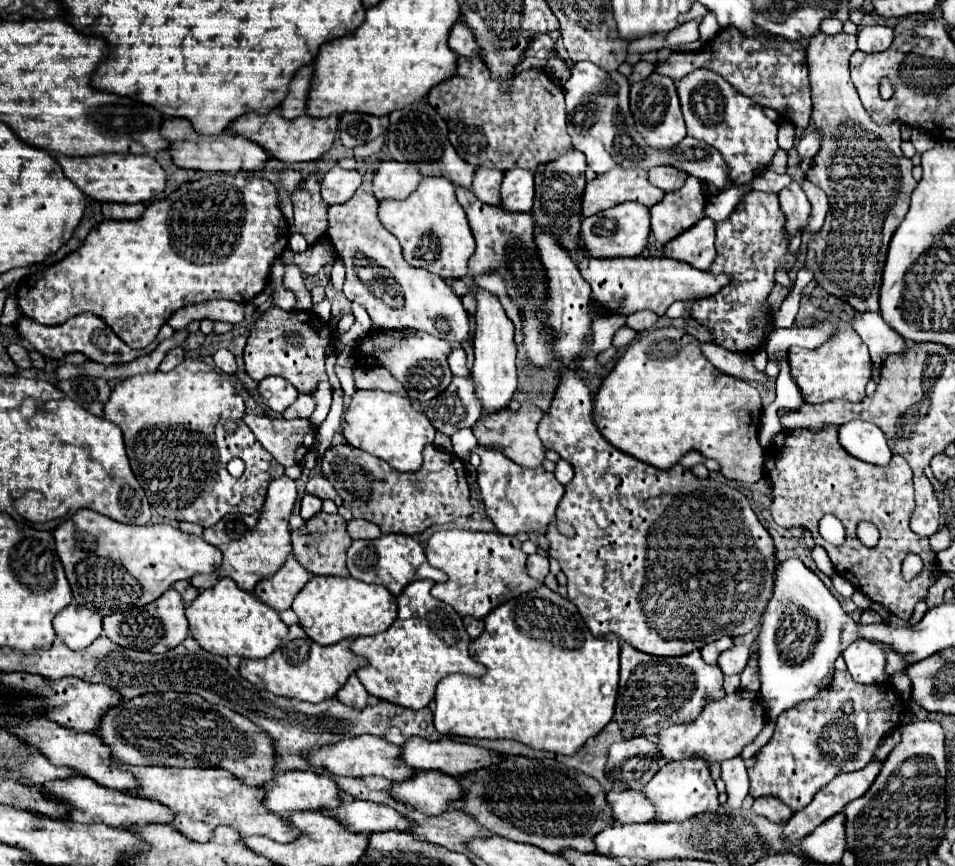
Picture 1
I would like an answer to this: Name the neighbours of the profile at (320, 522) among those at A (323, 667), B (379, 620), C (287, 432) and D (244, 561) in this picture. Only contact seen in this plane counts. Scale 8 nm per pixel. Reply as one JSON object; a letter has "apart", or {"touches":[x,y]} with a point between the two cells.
{"A":"apart","B":{"touches":[331,575]},"C":"apart","D":{"touches":[290,541]}}

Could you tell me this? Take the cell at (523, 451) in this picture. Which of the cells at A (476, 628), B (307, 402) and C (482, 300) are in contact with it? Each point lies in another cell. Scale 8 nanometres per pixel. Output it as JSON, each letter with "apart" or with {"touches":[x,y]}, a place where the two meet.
{"A":"apart","B":"apart","C":{"touches":[496,410]}}

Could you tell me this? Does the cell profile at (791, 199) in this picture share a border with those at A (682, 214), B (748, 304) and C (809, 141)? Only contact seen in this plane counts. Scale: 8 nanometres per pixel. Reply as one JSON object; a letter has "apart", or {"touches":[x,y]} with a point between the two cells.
{"A":"apart","B":{"touches":[784,215]},"C":"apart"}

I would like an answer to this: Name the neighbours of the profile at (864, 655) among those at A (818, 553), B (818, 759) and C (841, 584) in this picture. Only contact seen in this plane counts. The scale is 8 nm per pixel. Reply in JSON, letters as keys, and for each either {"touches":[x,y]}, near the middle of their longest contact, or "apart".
{"A":"apart","B":{"touches":[863,683]},"C":"apart"}

